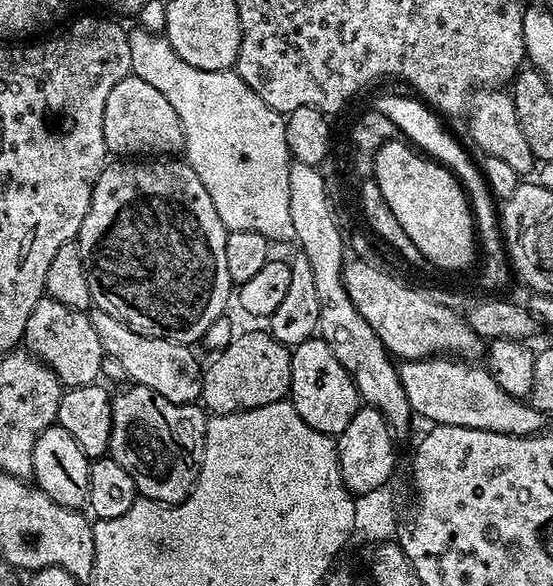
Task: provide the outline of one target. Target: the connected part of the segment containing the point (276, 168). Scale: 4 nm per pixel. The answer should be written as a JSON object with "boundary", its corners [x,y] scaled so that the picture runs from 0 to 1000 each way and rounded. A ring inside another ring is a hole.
{"boundary":[[[244,51],[231,53],[239,126],[257,138],[264,138],[264,145],[278,145],[278,152],[286,152],[286,159],[293,159],[293,166],[300,166],[300,172],[307,172],[307,179],[315,179],[315,193],[322,193],[325,212],[333,222],[331,263],[336,266],[338,278],[351,288],[351,295],[358,295],[358,309],[365,309],[365,316],[373,316],[373,329],[380,329],[380,343],[387,343],[387,357],[394,357],[394,370],[401,377],[401,384],[414,394],[474,398],[474,404],[481,404],[494,416],[521,413],[526,416],[533,410],[535,399],[532,398],[532,377],[524,377],[524,266],[517,247],[515,198],[505,189],[488,186],[488,179],[481,179],[481,172],[474,172],[474,166],[467,166],[467,159],[459,159],[459,152],[452,152],[452,145],[445,145],[445,138],[438,138],[438,131],[430,131],[425,119],[351,118],[351,111],[336,111],[336,104],[329,104],[329,97],[322,97],[322,90],[315,90],[302,65],[284,63],[273,53]]]}

